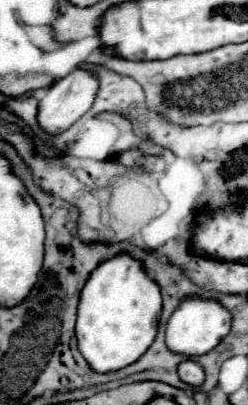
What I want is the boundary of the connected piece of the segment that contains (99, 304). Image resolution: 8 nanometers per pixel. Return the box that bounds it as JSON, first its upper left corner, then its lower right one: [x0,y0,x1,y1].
[77,254,161,372]

